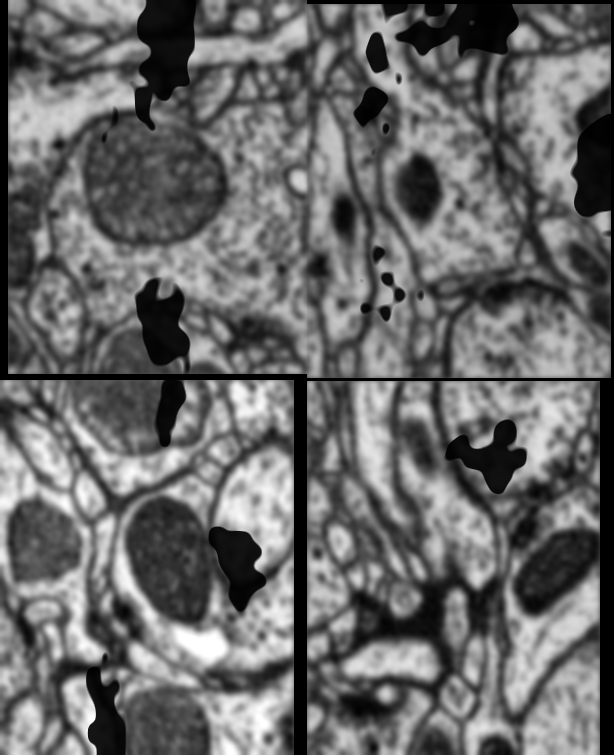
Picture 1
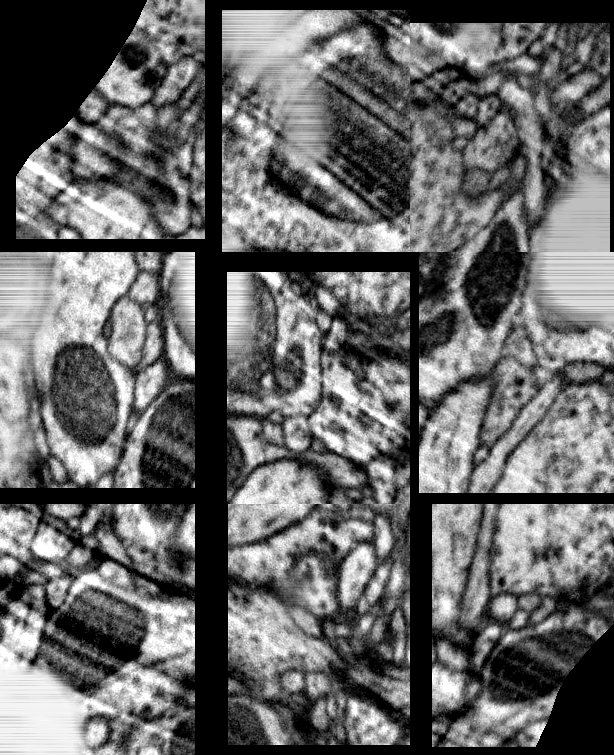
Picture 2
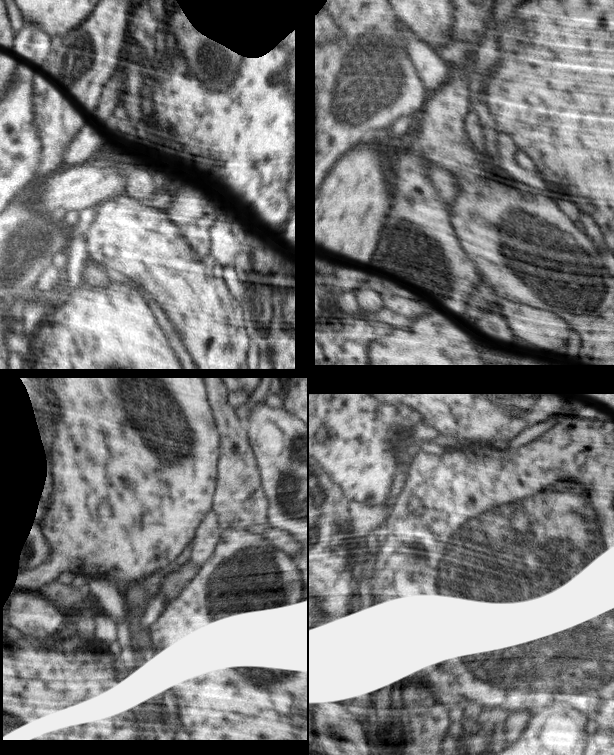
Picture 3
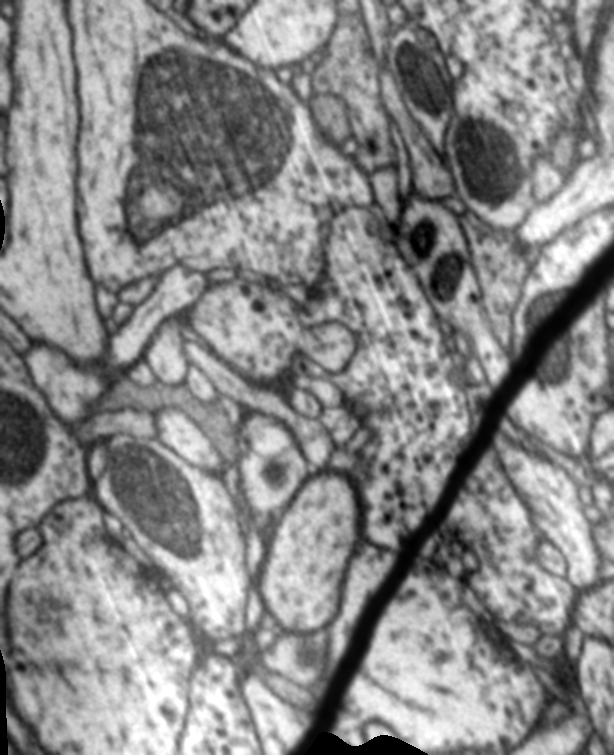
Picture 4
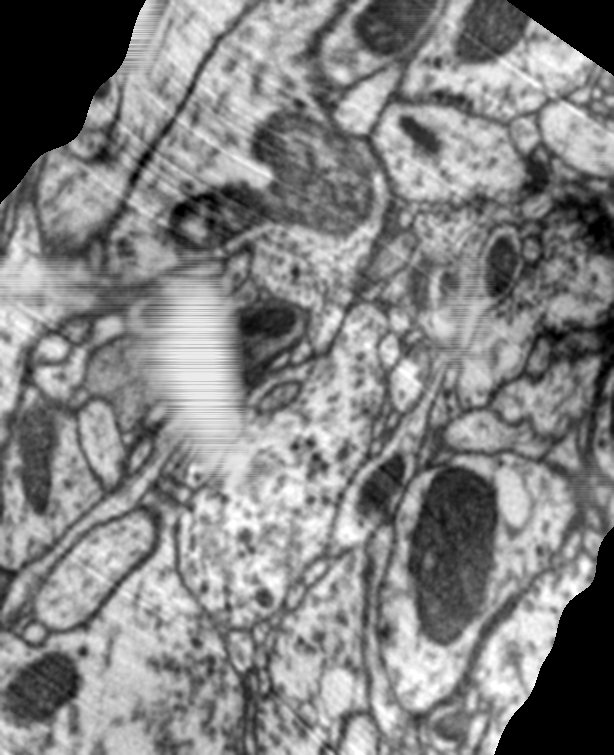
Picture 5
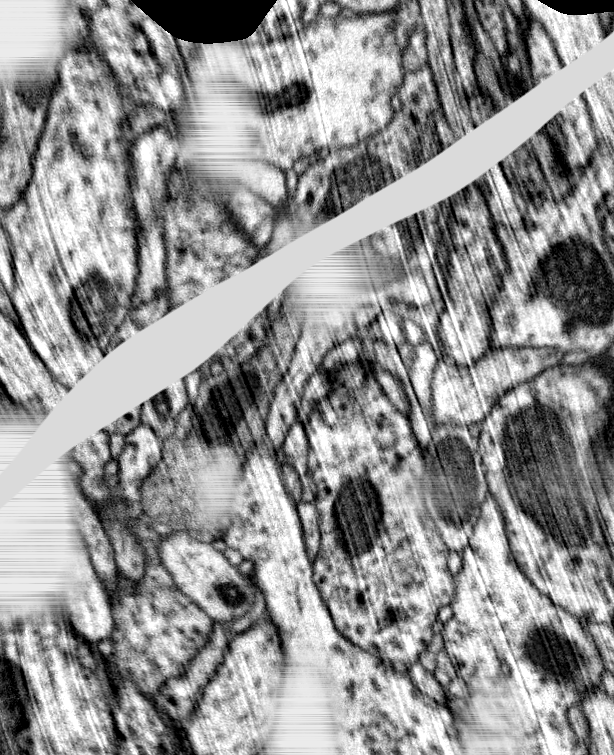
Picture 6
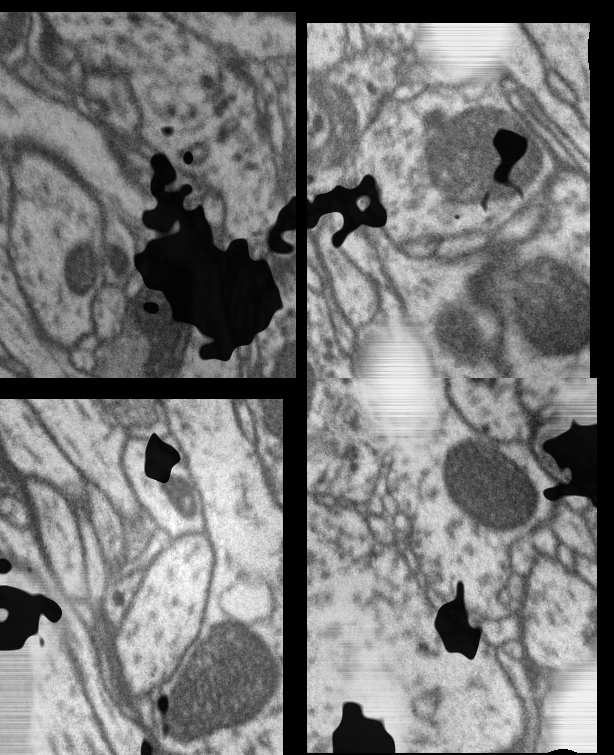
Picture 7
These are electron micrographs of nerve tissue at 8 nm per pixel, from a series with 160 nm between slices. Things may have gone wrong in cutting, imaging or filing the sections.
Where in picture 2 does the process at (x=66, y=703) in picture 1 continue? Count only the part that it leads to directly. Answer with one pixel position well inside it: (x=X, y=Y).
(x=11, y=647)

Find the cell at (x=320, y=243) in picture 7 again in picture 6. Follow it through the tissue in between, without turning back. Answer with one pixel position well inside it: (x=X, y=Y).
(x=461, y=396)

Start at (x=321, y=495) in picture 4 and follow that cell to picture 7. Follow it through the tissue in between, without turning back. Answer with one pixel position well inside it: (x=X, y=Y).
(x=164, y=619)

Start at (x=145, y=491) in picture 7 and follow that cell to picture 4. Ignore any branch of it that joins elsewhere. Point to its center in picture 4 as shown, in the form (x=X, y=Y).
(x=177, y=431)

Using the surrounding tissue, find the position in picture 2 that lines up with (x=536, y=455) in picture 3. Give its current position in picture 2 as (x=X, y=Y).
(x=261, y=231)

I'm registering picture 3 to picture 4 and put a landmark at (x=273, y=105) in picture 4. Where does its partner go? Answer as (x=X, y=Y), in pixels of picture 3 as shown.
(x=482, y=664)

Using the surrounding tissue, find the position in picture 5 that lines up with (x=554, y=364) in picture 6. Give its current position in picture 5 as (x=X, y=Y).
(x=504, y=452)

